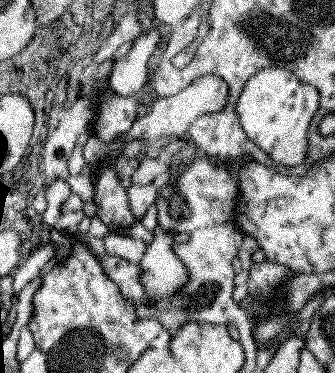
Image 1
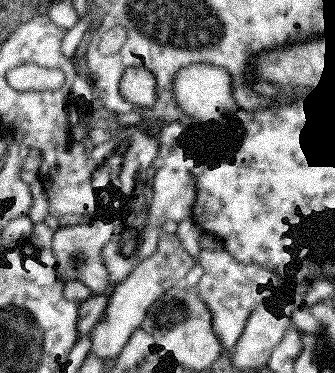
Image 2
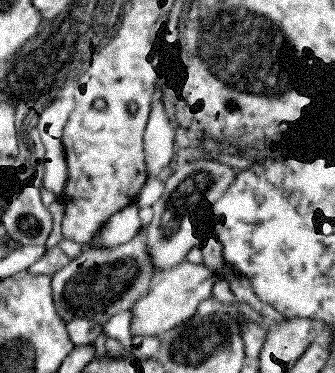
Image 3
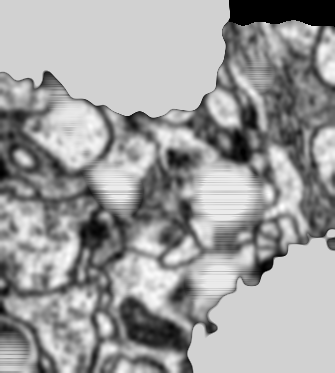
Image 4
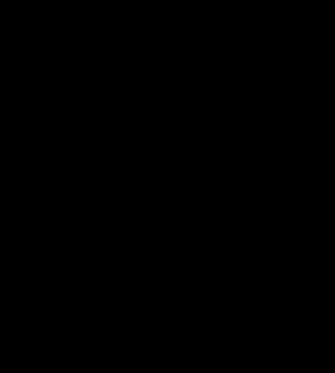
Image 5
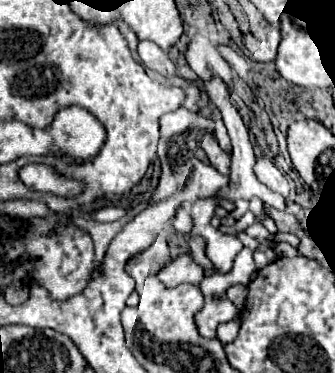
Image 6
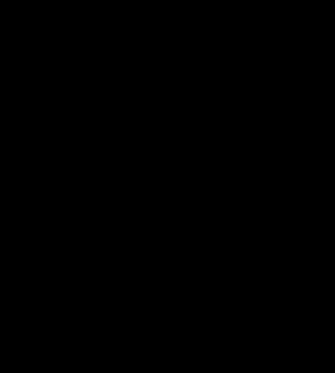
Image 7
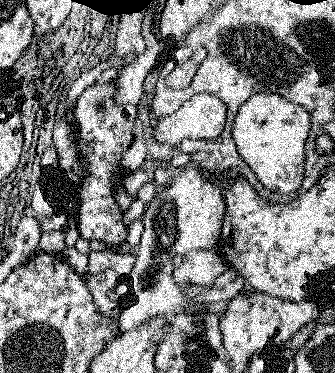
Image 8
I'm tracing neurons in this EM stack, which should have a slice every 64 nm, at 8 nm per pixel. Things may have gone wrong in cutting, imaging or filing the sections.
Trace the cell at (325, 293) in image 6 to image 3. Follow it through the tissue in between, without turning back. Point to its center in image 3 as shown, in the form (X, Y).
(27, 341)

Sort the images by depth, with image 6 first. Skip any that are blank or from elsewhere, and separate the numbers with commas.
6, 4, 1, 8, 2, 3

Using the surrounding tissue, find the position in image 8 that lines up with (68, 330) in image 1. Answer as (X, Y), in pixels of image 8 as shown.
(27, 321)

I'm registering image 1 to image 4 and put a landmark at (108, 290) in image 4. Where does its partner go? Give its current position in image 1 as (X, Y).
(234, 264)

